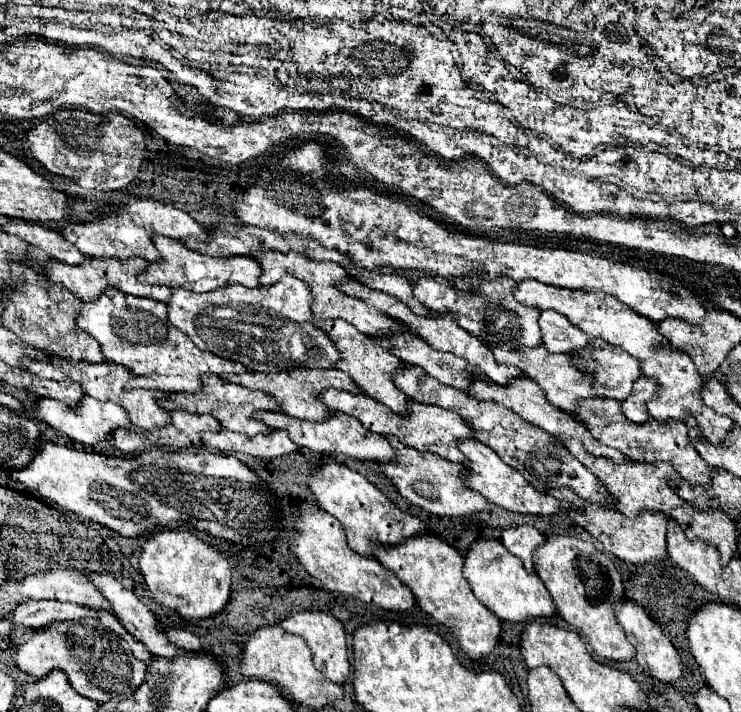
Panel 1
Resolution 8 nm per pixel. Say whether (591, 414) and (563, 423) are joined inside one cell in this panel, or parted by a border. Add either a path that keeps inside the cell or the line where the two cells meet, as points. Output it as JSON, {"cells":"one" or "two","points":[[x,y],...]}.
{"cells":"two","points":[[571,414],[581,421],[582,424],[585,424],[586,428],[590,429],[595,439],[598,439],[602,444],[618,449],[625,455],[626,461]]}

